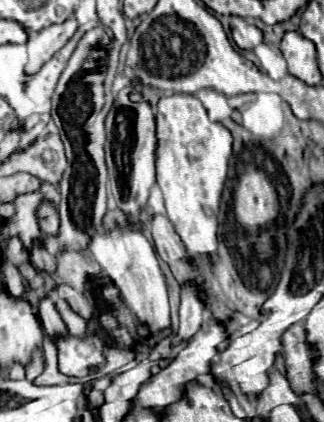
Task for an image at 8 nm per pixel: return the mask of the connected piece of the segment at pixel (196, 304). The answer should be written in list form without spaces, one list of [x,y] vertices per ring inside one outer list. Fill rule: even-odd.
[[[184,285],[182,305],[180,305],[180,329],[172,337],[172,347],[192,339],[204,321],[204,303],[198,299],[194,285]]]

